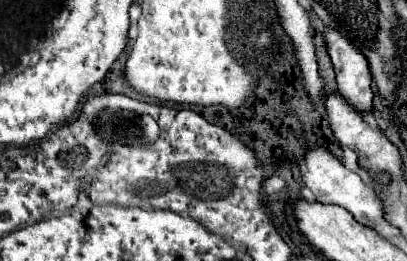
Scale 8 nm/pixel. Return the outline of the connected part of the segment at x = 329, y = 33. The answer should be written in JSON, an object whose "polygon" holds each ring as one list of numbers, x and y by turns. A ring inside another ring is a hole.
{"polygon":[[336,28,324,30,324,42,332,58,338,90,358,110,372,110,372,88,370,68,366,56]]}

